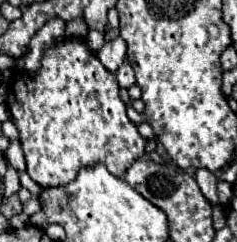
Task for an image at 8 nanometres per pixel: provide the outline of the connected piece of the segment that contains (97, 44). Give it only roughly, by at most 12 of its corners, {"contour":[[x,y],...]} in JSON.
{"contour":[[89,31],[87,43],[93,51],[105,45],[103,31]]}

